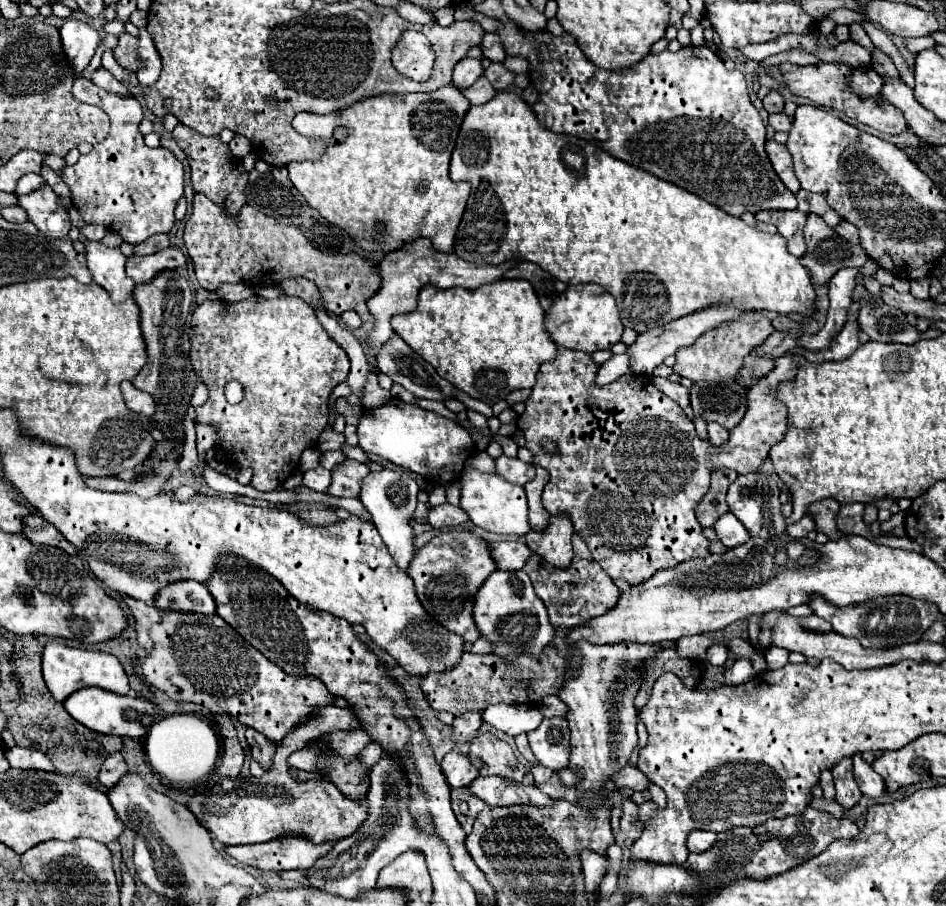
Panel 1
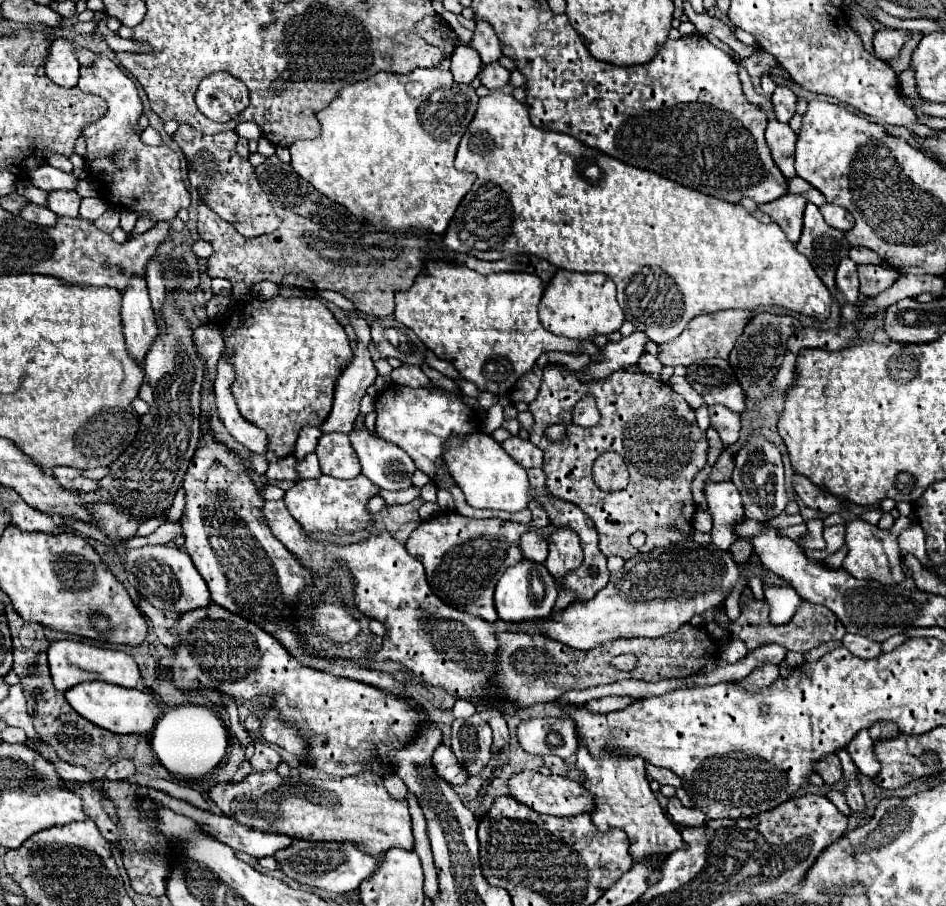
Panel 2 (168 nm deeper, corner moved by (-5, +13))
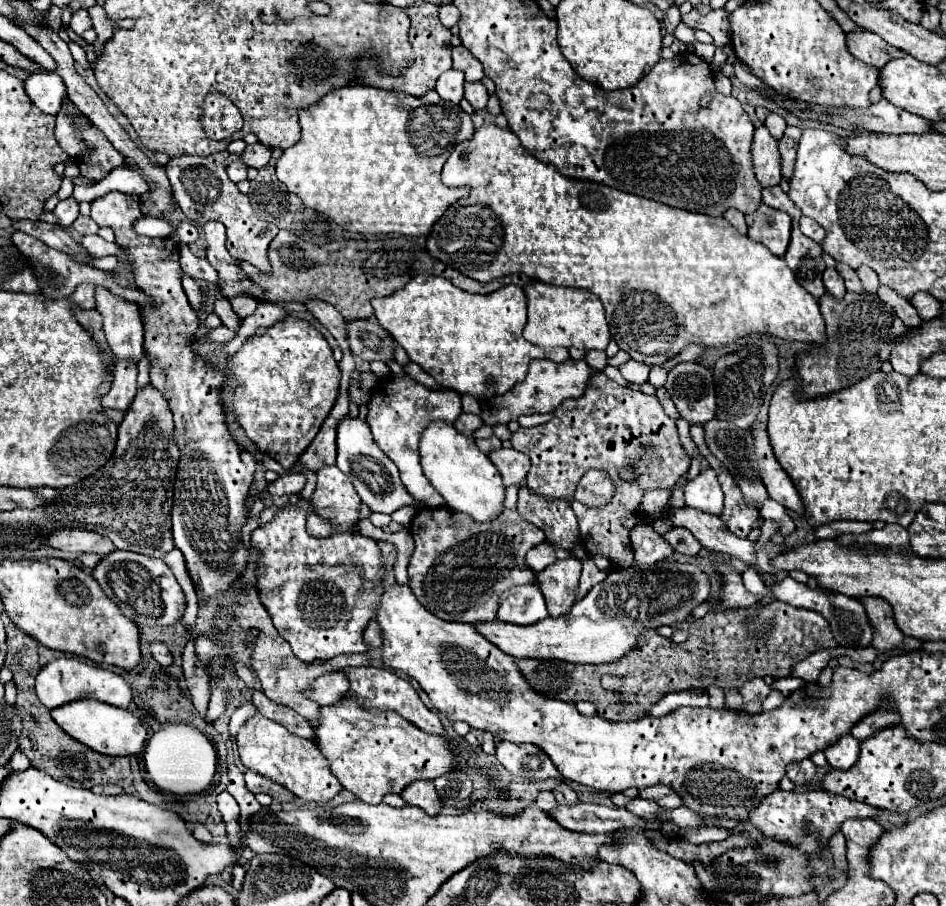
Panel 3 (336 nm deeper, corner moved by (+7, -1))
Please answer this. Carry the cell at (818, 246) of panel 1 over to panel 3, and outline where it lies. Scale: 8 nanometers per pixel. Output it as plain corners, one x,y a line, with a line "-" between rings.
798,219
792,221
792,239
788,251
784,253
788,267
794,271
796,281
816,299
820,299
826,289
822,283
822,271
826,263
822,259
822,247
812,239
806,239
798,227

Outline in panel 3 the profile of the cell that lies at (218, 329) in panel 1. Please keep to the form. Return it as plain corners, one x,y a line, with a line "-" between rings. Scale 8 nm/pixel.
286,317
262,337
246,341
228,359
228,369
238,377
234,401
238,423
260,451
290,469
312,443
306,435
320,431
338,397
340,369
328,341
308,321

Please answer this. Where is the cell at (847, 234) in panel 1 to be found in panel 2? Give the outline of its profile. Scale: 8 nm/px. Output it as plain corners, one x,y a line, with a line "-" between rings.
826,203
820,207
824,219
828,225
836,227
836,229
842,229
842,231
850,231
854,227
854,217
850,217
850,213
838,205
832,205
832,203

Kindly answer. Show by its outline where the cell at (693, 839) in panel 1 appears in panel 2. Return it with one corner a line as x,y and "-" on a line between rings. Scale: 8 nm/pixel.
670,797
668,799
668,815
678,823
678,825
682,825
682,827
690,827
690,829
698,829
698,827
702,827
706,821
708,821
708,817
706,817
706,813
702,813
700,809
688,809
688,807
684,807
676,797

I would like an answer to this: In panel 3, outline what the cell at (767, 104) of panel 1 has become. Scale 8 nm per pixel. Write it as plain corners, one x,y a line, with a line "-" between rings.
770,113
764,125
768,127
768,131
770,131
770,135
772,135
774,139
780,139
780,137
784,135
784,129
786,129
786,121
784,121
780,115
776,115
776,113

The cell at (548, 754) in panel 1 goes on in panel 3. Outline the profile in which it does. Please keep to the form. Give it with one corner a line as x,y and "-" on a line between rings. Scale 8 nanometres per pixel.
500,741
496,745
496,759
512,773
520,777
530,777
530,779
550,779
550,777
560,777
558,769
550,761
550,757
526,743
526,745
516,745
516,743
506,743

